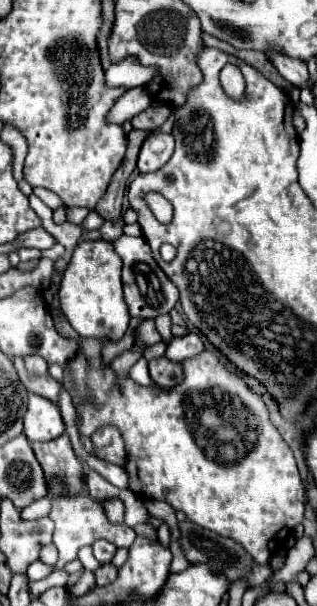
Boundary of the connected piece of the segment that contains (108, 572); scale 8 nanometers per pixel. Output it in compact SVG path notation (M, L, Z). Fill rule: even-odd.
M106 563L106 565L102 565L94 575L96 575L96 585L102 587L102 585L110 585L110 583L116 579L118 569L116 569L112 563Z

